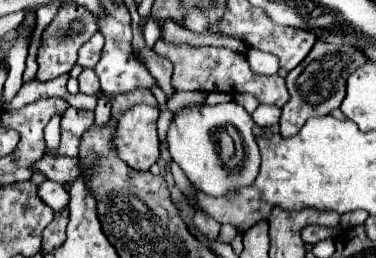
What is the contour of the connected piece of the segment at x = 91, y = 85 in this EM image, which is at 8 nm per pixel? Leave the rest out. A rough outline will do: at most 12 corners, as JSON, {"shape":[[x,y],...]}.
{"shape":[[93,69],[81,71],[79,89],[87,95],[99,93]]}

